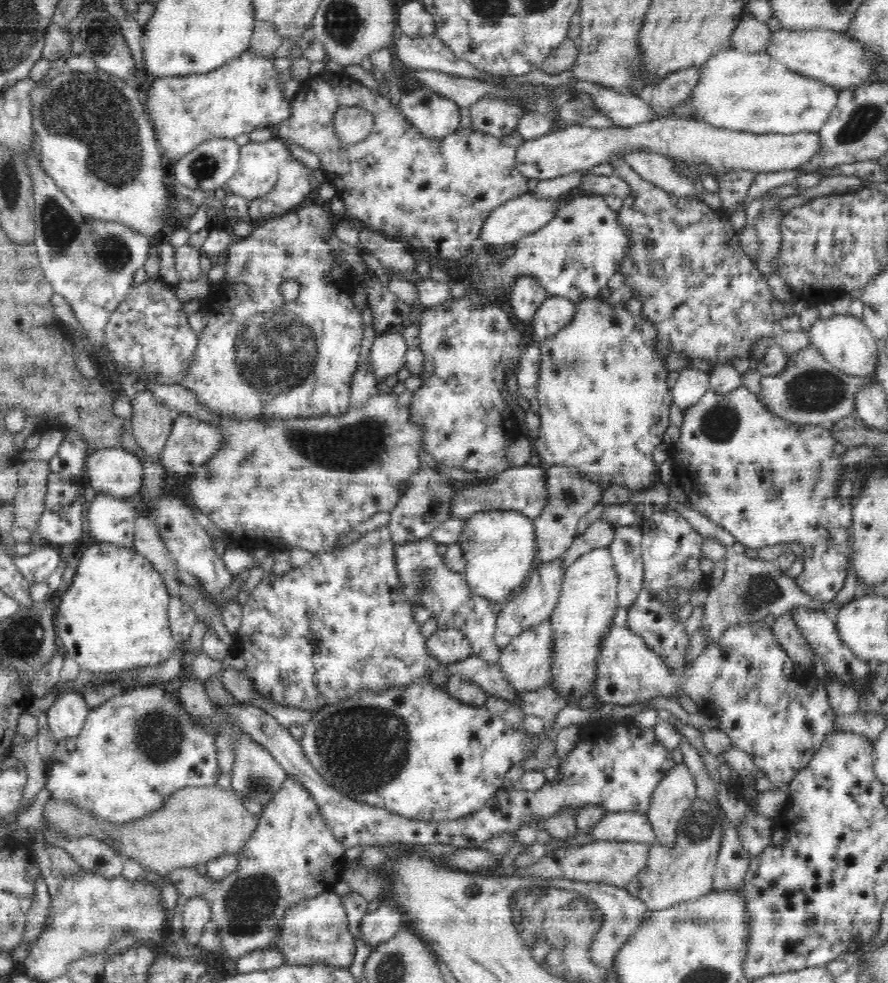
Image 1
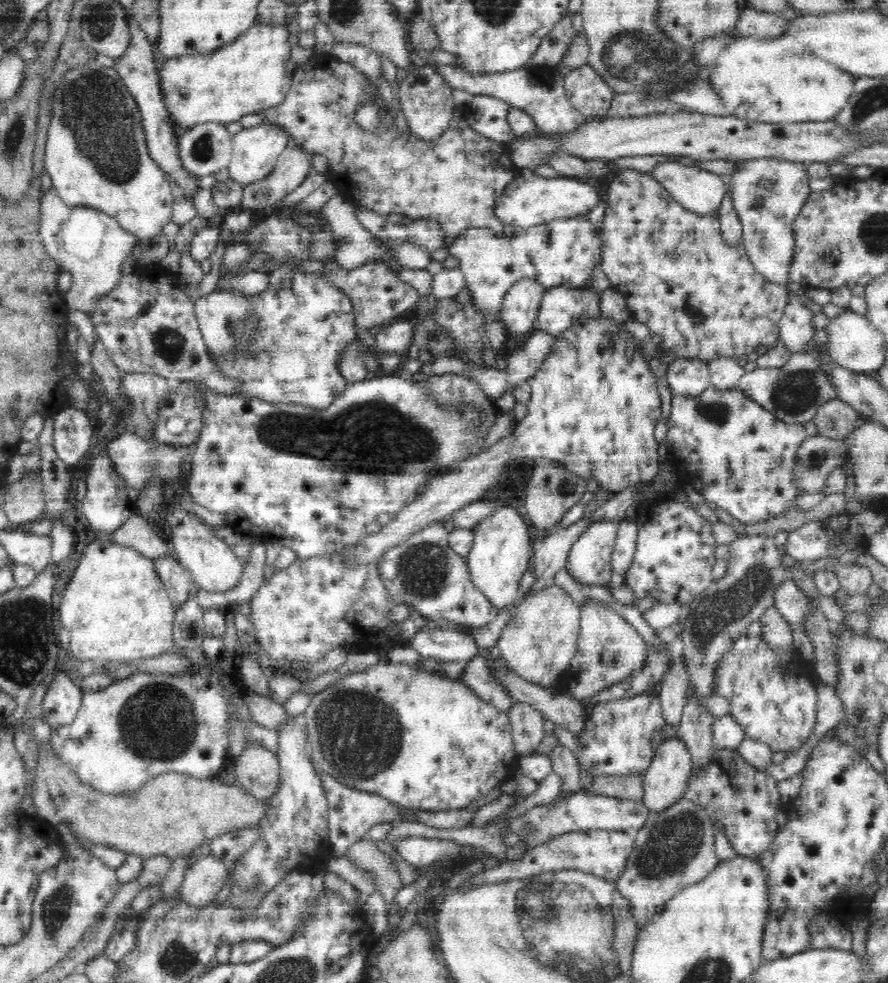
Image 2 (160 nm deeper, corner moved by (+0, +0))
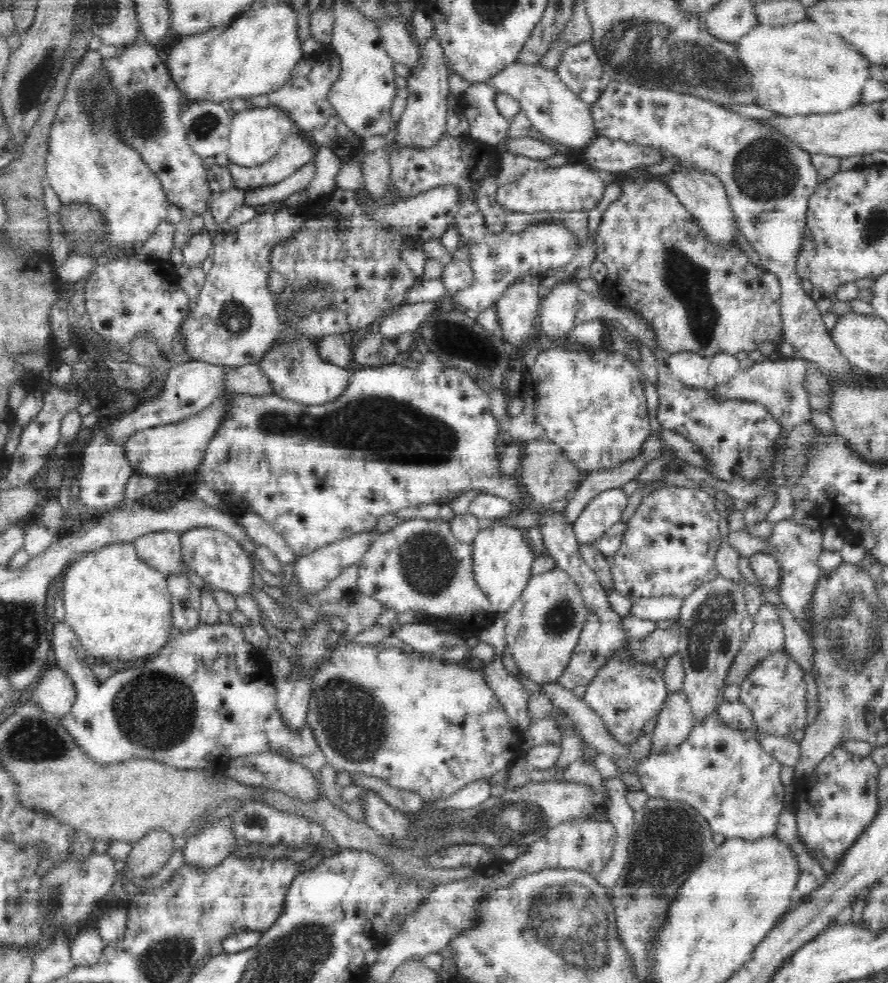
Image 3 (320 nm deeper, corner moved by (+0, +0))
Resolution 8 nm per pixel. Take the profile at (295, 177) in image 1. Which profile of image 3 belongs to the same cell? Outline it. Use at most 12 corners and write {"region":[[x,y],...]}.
{"region":[[294,130],[255,167],[230,162],[237,189],[276,184],[312,161],[312,142]]}

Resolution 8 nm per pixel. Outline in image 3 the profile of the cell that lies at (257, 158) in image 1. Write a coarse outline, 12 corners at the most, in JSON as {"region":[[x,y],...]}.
{"region":[[274,105],[231,117],[230,162],[255,167],[294,131]]}

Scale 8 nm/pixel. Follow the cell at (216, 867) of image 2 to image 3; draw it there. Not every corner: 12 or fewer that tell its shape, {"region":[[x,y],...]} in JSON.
{"region":[[230,815],[191,836],[184,862],[210,870],[234,854]]}

